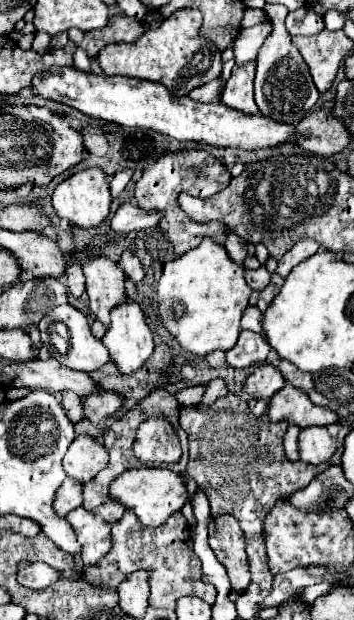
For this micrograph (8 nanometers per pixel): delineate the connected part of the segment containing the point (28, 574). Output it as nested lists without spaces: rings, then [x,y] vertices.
[[[44,562],[28,564],[26,568],[22,568],[18,572],[18,582],[26,588],[32,588],[32,590],[48,588],[54,580],[58,580],[58,570],[54,570],[52,566],[44,564]]]

